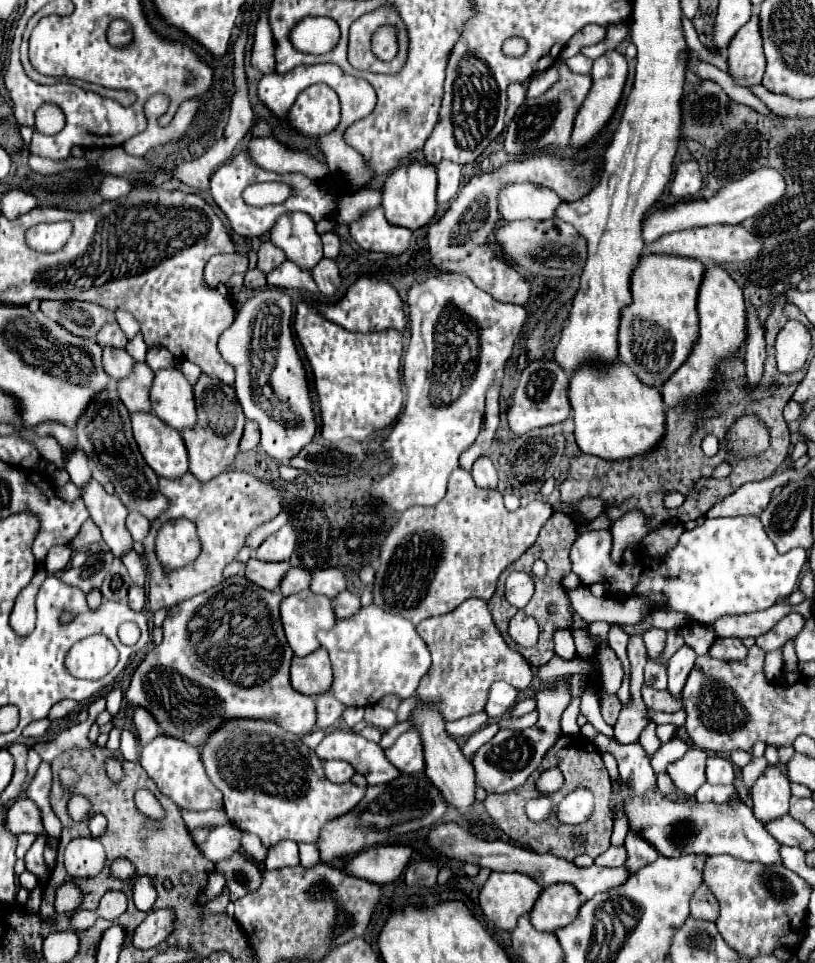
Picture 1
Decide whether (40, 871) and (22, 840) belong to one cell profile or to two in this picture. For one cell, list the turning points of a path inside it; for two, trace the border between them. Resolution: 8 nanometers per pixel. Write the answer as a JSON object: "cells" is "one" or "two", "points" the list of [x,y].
{"cells":"two","points":[[24,858],[31,845],[35,842],[35,839],[37,839],[37,836]]}

